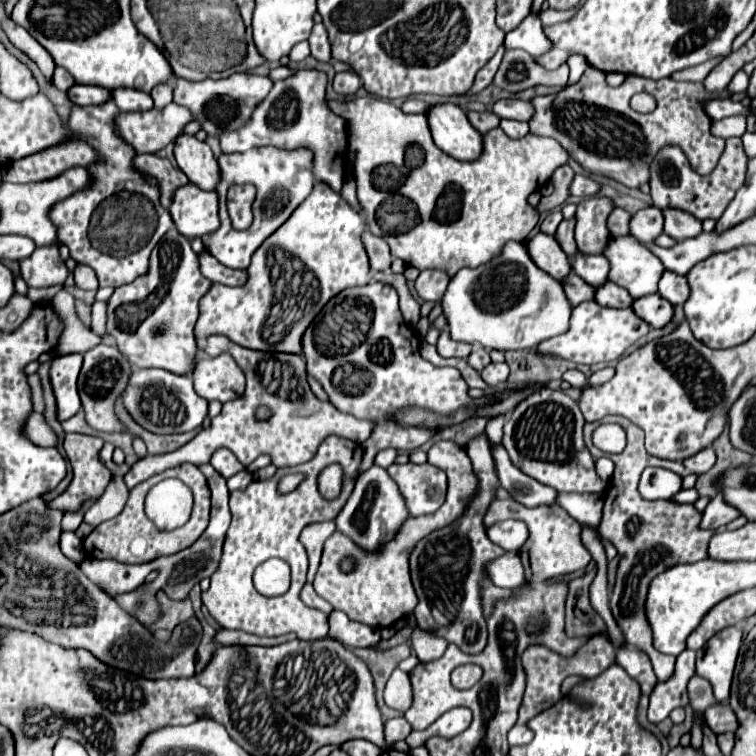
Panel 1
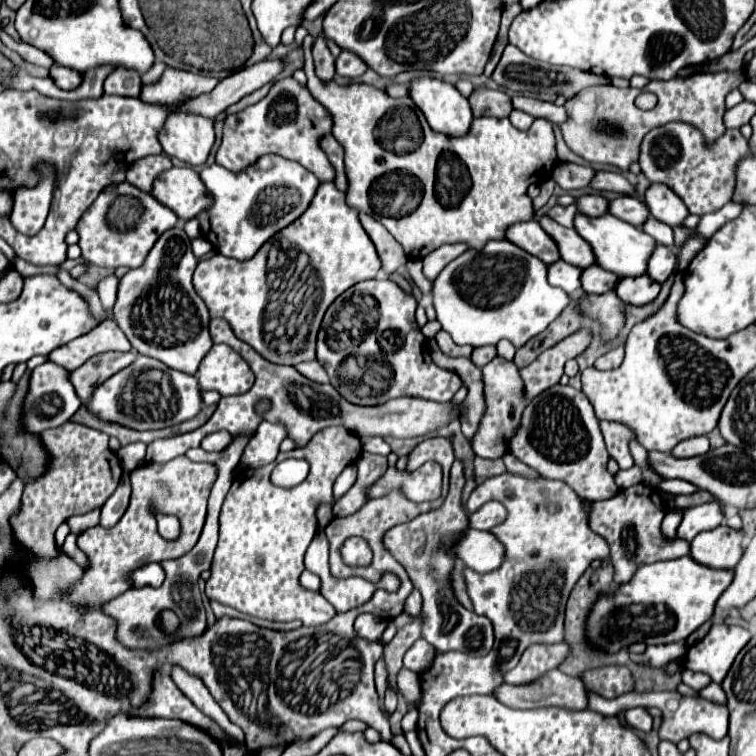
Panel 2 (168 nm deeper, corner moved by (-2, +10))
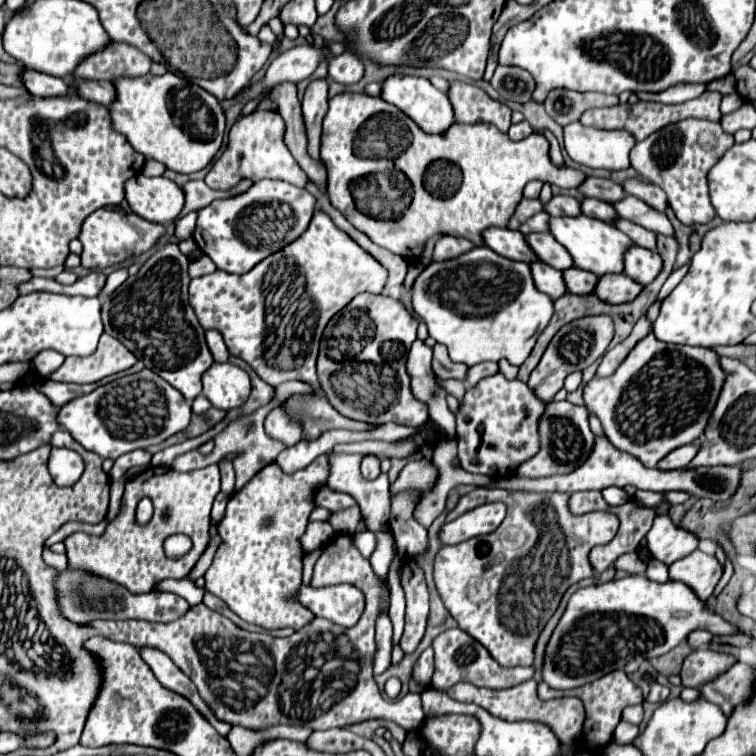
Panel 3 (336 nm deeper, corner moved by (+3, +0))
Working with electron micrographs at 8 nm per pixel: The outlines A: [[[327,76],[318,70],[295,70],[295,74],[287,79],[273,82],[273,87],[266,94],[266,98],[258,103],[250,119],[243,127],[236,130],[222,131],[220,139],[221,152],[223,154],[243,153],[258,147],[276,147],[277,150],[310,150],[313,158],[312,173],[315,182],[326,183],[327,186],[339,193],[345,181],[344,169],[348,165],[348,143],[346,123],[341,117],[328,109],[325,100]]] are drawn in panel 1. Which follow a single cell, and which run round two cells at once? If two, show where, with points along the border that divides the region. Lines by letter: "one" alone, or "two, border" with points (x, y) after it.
A: one

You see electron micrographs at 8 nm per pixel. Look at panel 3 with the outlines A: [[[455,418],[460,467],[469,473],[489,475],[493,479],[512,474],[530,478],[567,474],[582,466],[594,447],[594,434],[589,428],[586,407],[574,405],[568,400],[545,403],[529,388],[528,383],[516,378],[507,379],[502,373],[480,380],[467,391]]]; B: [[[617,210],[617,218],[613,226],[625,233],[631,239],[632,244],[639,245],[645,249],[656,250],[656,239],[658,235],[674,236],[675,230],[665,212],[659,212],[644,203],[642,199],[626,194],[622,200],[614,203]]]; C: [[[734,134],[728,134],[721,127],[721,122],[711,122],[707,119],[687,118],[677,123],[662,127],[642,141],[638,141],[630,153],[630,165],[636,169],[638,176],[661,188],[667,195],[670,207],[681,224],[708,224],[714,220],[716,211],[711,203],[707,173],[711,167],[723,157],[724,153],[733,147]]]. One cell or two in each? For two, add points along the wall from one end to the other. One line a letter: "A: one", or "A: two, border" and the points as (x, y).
A: two, border (547, 403), (538, 420), (539, 449), (516, 469), (516, 473)
B: two, border (618, 217), (627, 218), (658, 234)
C: one

